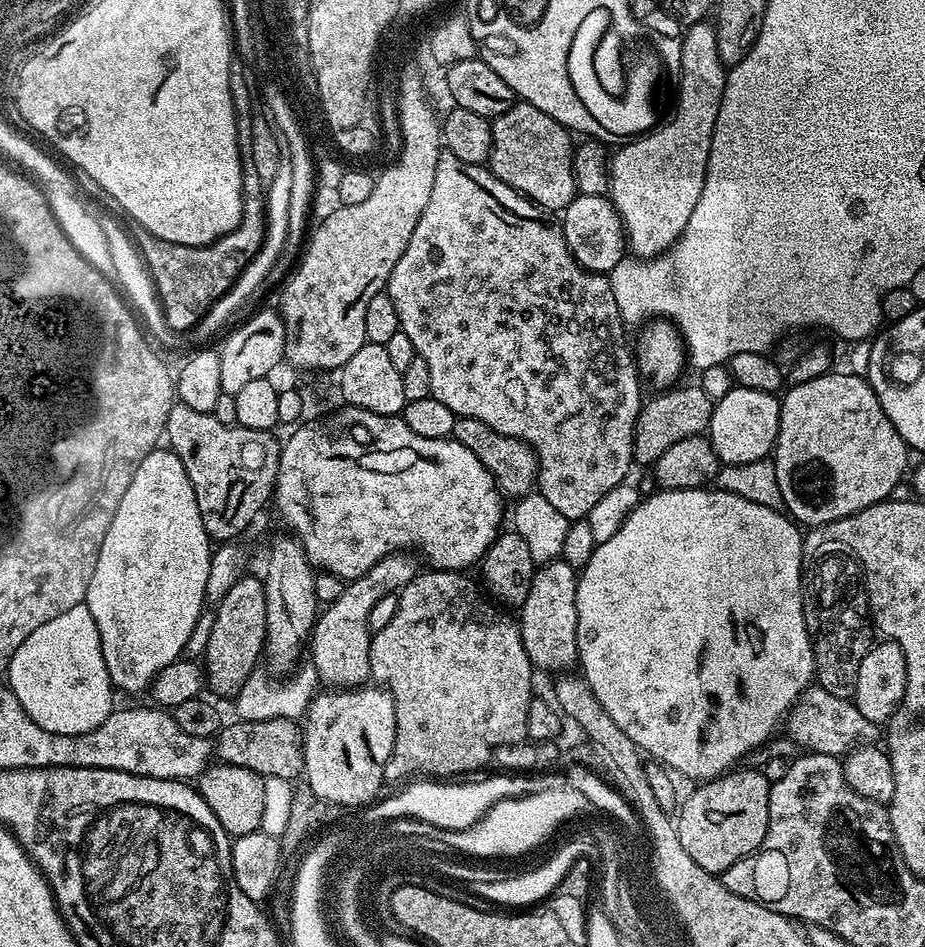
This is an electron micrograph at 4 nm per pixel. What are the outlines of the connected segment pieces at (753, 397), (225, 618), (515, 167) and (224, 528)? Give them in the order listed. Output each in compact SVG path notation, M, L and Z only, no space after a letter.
M732 387L725 398L715 401L708 439L723 465L745 464L765 459L775 447L780 428L780 400L775 393Z
M245 574L226 590L226 596L215 605L216 617L212 620L212 629L208 632L208 641L204 644L204 660L202 671L206 677L207 687L212 687L220 696L235 697L243 684L257 671L256 663L262 660L268 638L266 622L266 590L263 579L259 575Z
M523 102L513 103L512 107L502 114L498 114L491 121L491 126L491 171L511 188L515 188L517 192L522 193L525 198L533 200L539 208L544 209L545 213L563 213L565 206L578 195L574 182L574 170L572 169L573 133L562 127L554 118L550 118L550 114L538 110L538 106Z
M174 404L171 408L170 414L167 416L167 422L165 424L164 436L168 442L167 445L169 449L177 454L187 472L189 481L193 487L195 494L195 501L198 502L199 516L202 518L203 528L207 530L209 537L216 542L230 542L237 539L240 532L244 531L250 524L250 522L255 518L256 514L259 512L260 507L262 507L268 500L271 499L273 492L275 491L277 470L280 465L280 450L281 443L279 439L276 440L272 435L271 431L264 429L254 430L253 428L244 428L240 425L229 425L224 424L215 416L215 413L209 413L204 411L194 410L190 407L186 407L181 404Z

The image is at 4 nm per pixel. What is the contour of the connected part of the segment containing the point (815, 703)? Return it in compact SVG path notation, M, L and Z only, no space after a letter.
M810 686L803 692L786 717L786 728L800 750L817 752L827 756L843 757L861 742L872 742L878 732L877 725L870 723L856 708L852 700L834 698L826 689Z

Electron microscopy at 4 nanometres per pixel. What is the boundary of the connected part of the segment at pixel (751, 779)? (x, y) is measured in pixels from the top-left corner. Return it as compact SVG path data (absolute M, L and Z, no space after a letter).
M729 770L714 780L693 787L696 789L685 800L683 797L678 808L680 821L676 820L674 827L682 842L682 850L686 850L686 854L694 863L702 866L702 870L713 874L722 874L727 868L734 866L734 862L738 862L743 856L753 855L760 847L762 838L766 838L770 780L763 774L764 772L760 770Z

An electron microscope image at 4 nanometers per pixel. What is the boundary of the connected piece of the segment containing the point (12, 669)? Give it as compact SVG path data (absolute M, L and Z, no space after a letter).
M87 603L66 610L66 614L58 614L58 618L38 626L38 630L30 633L8 663L6 679L7 687L11 688L18 702L22 702L26 714L30 714L30 718L34 718L38 726L42 726L47 732L55 732L57 736L82 736L86 732L92 732L114 710L114 685L102 658L98 626Z

